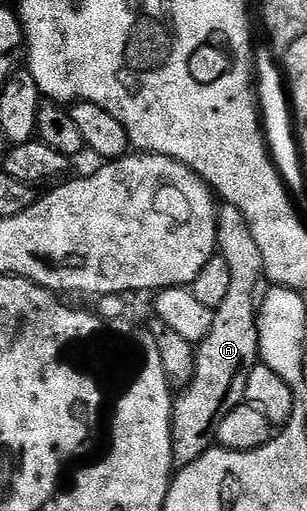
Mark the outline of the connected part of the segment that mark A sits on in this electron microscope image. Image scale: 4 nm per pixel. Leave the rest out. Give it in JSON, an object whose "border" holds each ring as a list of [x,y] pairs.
{"border":[[[221,204],[216,210],[216,248],[218,256],[226,259],[230,270],[230,288],[226,294],[226,300],[222,307],[214,310],[214,327],[210,327],[210,335],[196,346],[196,366],[194,367],[194,379],[173,400],[172,403],[172,464],[183,467],[194,463],[213,448],[218,423],[234,411],[244,401],[246,391],[246,379],[250,379],[250,371],[258,363],[259,343],[258,327],[256,326],[256,310],[258,308],[258,292],[260,281],[264,277],[264,264],[262,263],[262,251],[258,251],[258,242],[250,232],[250,223],[246,223],[246,215],[238,211],[238,207]]]}

